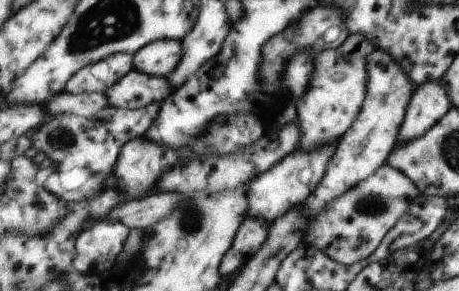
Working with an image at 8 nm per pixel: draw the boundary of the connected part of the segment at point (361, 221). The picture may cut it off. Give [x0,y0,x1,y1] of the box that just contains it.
[307,163,420,265]

